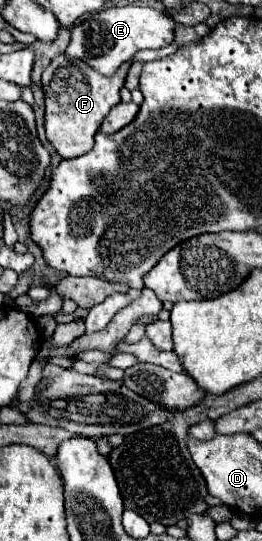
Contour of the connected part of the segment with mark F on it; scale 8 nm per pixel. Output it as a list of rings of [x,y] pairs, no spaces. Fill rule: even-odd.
[[[57,55],[49,67],[43,71],[43,91],[45,91],[45,133],[47,141],[63,159],[79,157],[93,147],[93,137],[99,131],[105,115],[121,101],[119,91],[125,85],[125,75],[133,61],[123,63],[115,75],[97,75],[89,65]]]

